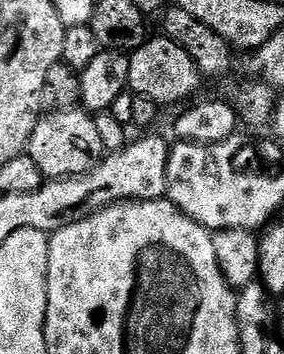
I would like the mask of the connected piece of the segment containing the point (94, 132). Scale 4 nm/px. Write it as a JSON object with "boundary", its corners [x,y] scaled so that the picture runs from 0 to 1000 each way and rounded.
{"boundary":[[[268,305],[183,316],[144,336],[113,379],[106,444],[158,506],[278,503],[327,489],[370,455],[373,415],[338,342],[320,319]]]}

